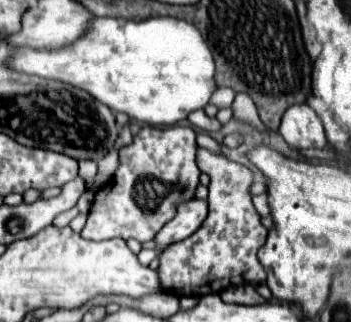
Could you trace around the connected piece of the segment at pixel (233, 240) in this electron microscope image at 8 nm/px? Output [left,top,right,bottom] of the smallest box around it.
[157,146,267,298]

